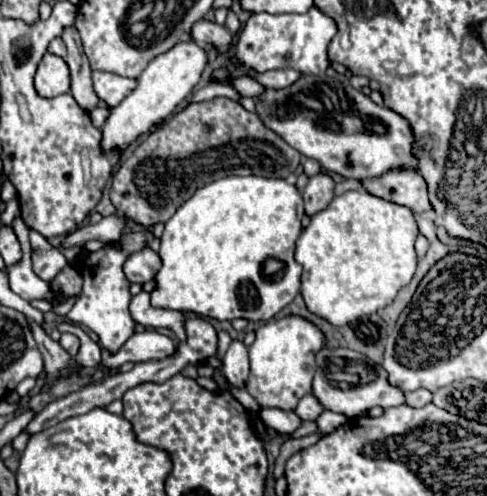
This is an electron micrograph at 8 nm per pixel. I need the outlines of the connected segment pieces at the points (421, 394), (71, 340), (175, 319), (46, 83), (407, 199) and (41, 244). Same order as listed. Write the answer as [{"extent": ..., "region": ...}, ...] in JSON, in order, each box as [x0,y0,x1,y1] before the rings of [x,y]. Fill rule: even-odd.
[{"extent":[405,389,431,407],"region":[[[417,389],[417,391],[411,391],[411,393],[405,393],[405,403],[409,407],[423,407],[431,401],[431,393],[427,389]]]},{"extent":[59,333,81,355],"region":[[[63,333],[59,345],[61,345],[69,355],[77,355],[77,353],[79,353],[79,345],[81,345],[81,341],[79,341],[75,335],[71,335],[71,333]]]},{"extent":[129,291,186,342],"region":[[[141,291],[139,295],[135,295],[131,299],[129,305],[131,317],[135,323],[143,325],[143,327],[169,327],[175,331],[176,339],[181,342],[186,341],[186,333],[183,327],[183,313],[179,311],[169,311],[169,309],[155,309],[149,301],[149,293]]]},{"extent":[35,53,69,97],"region":[[[45,53],[35,73],[35,89],[41,97],[57,97],[69,93],[69,67],[51,53]]]},{"extent":[361,167,431,213],"region":[[[401,167],[401,171],[387,171],[377,179],[361,179],[361,185],[367,193],[409,207],[413,213],[431,209],[425,179],[417,171],[409,171],[409,167]]]},{"extent":[30,230,67,281],"region":[[[35,230],[30,231],[32,266],[35,275],[43,281],[51,281],[65,265],[67,259],[59,249],[53,249],[51,243]]]}]

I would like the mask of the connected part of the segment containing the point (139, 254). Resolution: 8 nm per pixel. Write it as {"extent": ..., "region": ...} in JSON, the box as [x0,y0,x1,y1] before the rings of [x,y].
{"extent":[123,247,161,283],"region":[[[145,247],[129,255],[129,259],[123,265],[123,271],[131,283],[145,283],[145,281],[153,281],[159,267],[161,267],[159,255],[153,249]]]}

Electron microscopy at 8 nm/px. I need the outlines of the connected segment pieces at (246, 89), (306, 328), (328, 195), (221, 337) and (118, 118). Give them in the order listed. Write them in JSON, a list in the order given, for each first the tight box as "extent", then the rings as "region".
[{"extent":[231,77,263,97],"region":[[[251,77],[231,79],[231,85],[233,85],[241,95],[245,95],[245,97],[255,97],[255,95],[259,95],[259,93],[263,91],[263,87],[261,87],[257,81],[253,81]]]},{"extent":[245,317,323,411],"region":[[[283,317],[267,321],[255,333],[255,343],[249,347],[251,373],[245,383],[247,391],[261,407],[279,407],[291,411],[299,399],[311,391],[311,379],[315,373],[315,353],[323,347],[323,333],[303,317]]]},{"extent":[303,173,335,215],"region":[[[319,173],[309,177],[307,187],[303,189],[303,199],[305,199],[305,213],[313,215],[329,205],[333,199],[333,187],[335,181],[331,179],[329,173]]]},{"extent":[215,331,231,361],"region":[[[219,331],[219,333],[217,333],[217,355],[215,355],[219,361],[223,359],[225,351],[229,349],[229,343],[231,343],[229,333],[227,333],[227,331]]]},{"extent":[101,43,207,151],"region":[[[179,43],[167,53],[155,57],[147,69],[137,77],[137,87],[129,93],[119,105],[111,107],[107,121],[103,123],[101,151],[125,151],[131,143],[135,143],[141,135],[145,135],[153,125],[161,123],[189,97],[193,87],[199,83],[201,71],[207,65],[207,53],[195,43]]]}]

